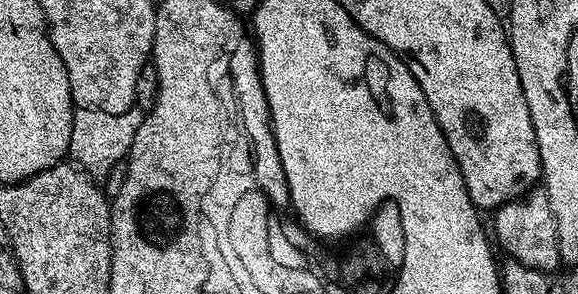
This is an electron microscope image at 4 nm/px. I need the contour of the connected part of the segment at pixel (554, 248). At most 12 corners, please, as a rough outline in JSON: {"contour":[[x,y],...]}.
{"contour":[[536,187],[495,210],[491,232],[511,260],[561,264],[556,216]]}

